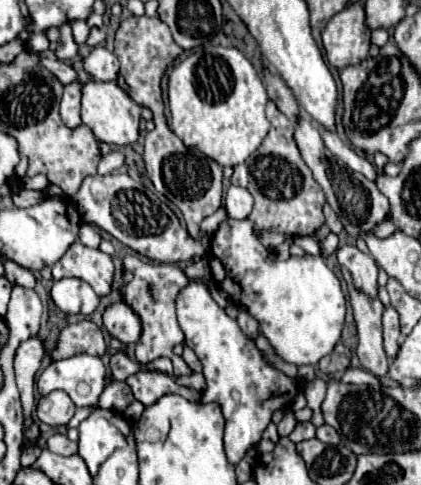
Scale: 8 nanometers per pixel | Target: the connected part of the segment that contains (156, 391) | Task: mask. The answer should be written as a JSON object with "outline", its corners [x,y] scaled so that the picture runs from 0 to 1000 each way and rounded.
{"outline":[[[325,767],[302,779],[302,792],[311,796],[321,825],[330,825],[344,841],[363,837],[382,816],[397,812],[425,812],[454,829],[473,829],[477,821],[473,808],[420,796],[416,781],[387,767]]]}

